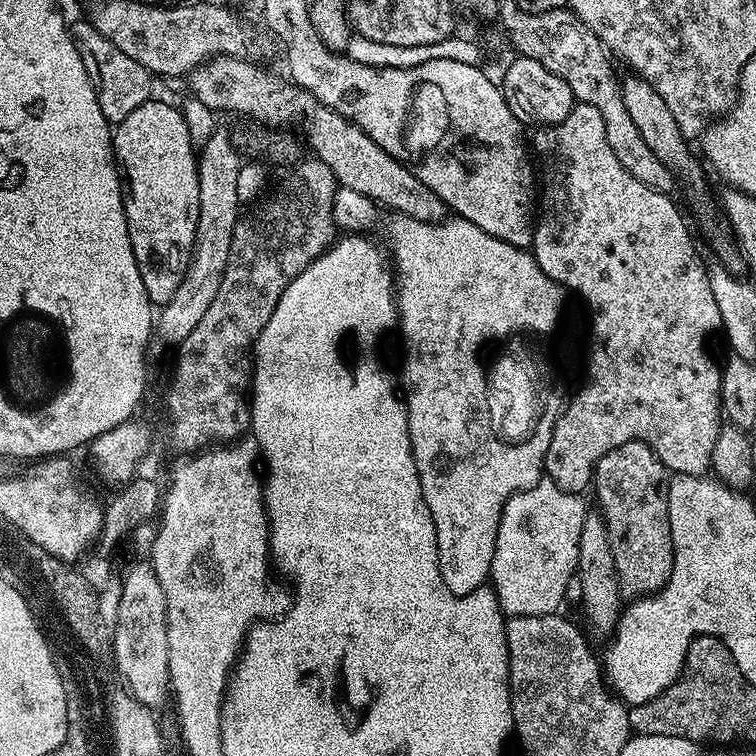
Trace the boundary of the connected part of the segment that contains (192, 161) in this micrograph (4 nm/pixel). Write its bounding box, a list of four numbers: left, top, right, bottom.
[112,98,198,306]

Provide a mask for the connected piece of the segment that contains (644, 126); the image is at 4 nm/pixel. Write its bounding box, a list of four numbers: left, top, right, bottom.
[620,74,745,273]

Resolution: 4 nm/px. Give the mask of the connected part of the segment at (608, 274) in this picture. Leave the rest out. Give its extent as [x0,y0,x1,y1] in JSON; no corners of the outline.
[530,102,722,493]

